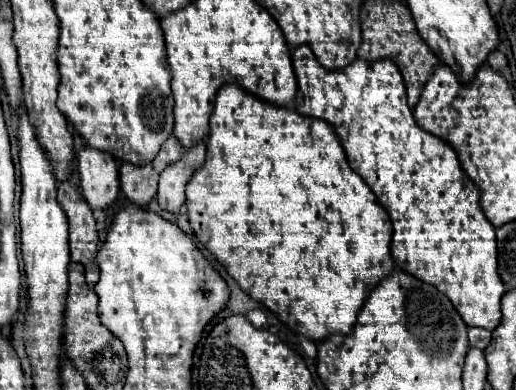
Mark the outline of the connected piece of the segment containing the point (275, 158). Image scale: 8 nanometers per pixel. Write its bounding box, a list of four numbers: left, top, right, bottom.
[187,85,393,343]

